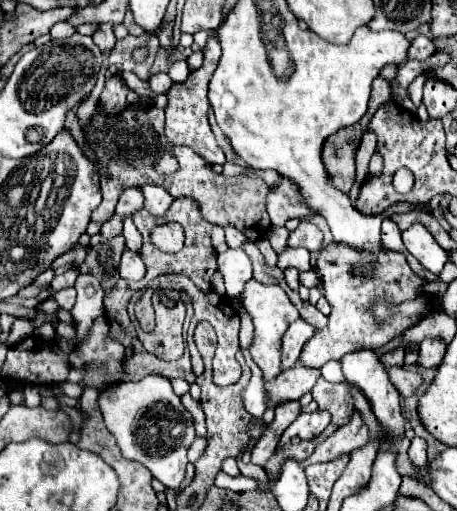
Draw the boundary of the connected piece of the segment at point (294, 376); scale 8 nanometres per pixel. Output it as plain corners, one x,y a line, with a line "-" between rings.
296,364
288,370
284,370
276,380
268,382
268,396
272,400
272,408
280,402
288,400
300,400
302,394
310,392
316,380
320,378
318,368
308,368
304,364

